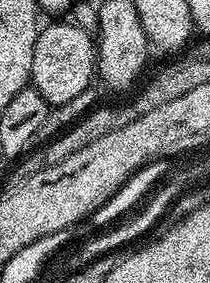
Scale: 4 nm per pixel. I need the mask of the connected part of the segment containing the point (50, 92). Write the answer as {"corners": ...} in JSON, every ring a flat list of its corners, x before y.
{"corners":[[63,21,52,22,55,23,52,27,44,26,40,30,33,49,33,69,31,70,30,86,38,89,41,97,45,97,45,101,51,107,60,107,65,105,65,101,73,101,73,97,77,97,77,93,81,93,81,89,92,86,97,75,97,43,92,32,83,25,74,27,71,23,59,22]]}

